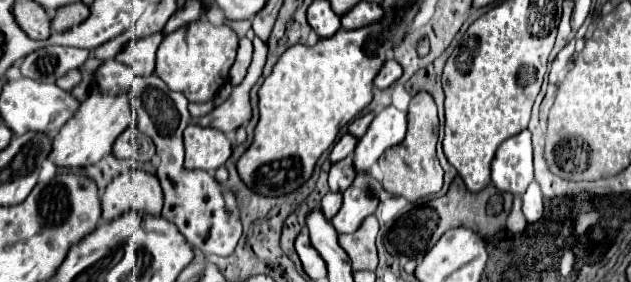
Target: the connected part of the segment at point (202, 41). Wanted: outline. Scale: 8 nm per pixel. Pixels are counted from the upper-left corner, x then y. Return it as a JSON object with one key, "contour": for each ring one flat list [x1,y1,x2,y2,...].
{"contour":[[207,19,193,21,169,33,157,51,155,73,171,91,183,93,189,101,211,101,229,77,239,37,229,25,213,25]]}

